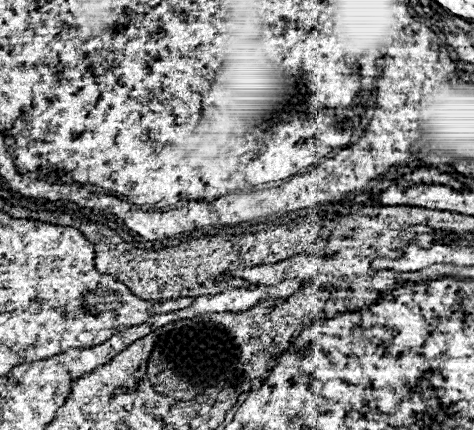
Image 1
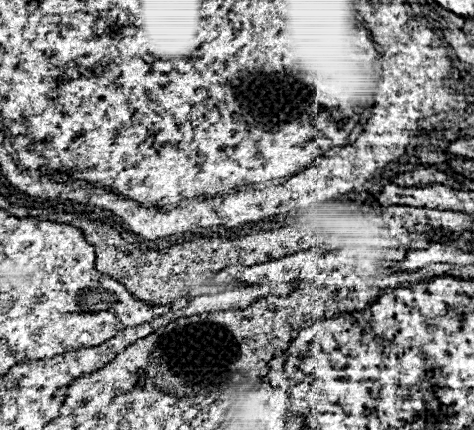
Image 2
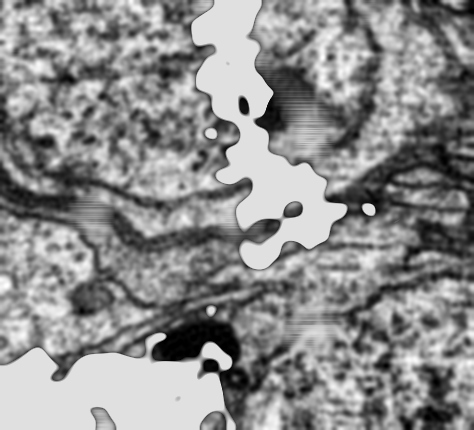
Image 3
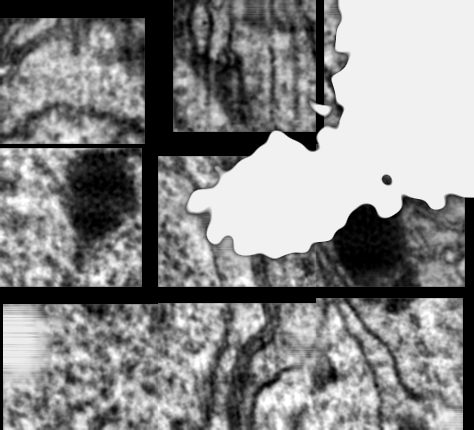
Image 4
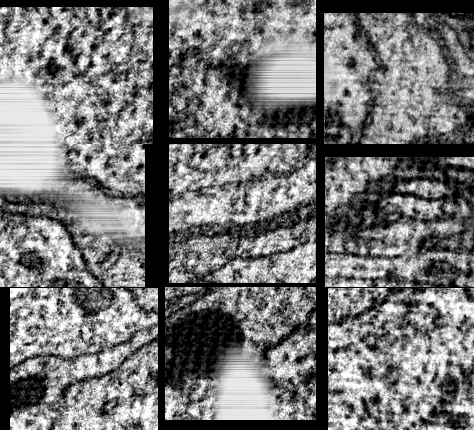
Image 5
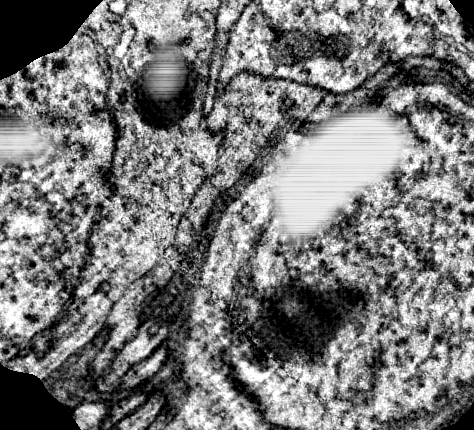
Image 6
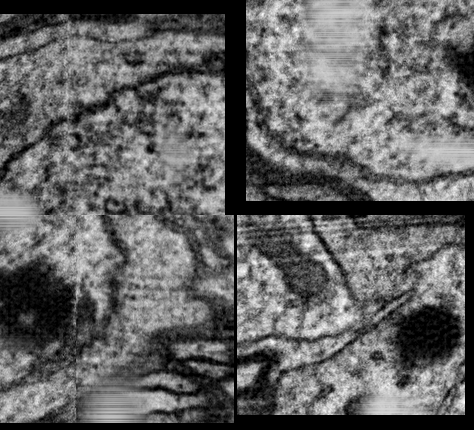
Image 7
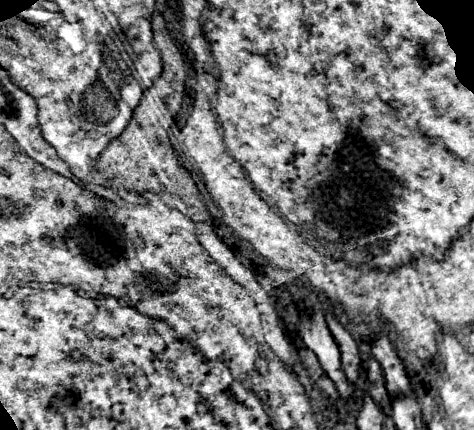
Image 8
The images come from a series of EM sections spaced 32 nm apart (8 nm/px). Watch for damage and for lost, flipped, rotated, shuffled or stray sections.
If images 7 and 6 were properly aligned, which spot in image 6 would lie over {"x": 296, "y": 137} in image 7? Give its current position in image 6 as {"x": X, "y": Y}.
{"x": 412, "y": 125}

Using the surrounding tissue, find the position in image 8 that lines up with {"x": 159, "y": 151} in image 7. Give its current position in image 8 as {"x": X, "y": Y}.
{"x": 187, "y": 428}

